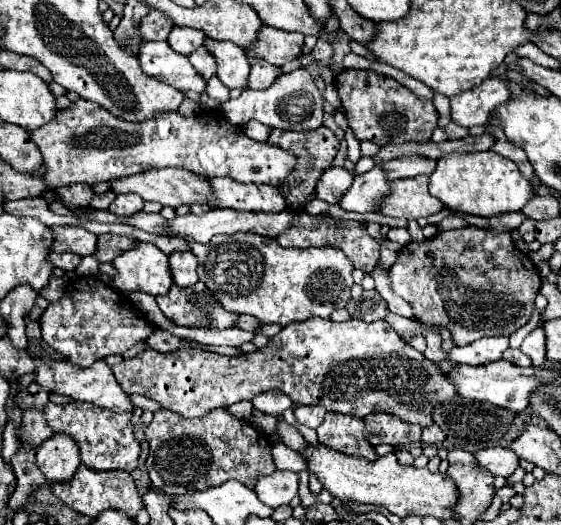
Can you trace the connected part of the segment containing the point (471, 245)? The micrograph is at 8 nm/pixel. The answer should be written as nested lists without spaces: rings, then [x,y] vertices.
[[[479,227],[439,231],[435,237],[423,243],[411,241],[401,249],[389,277],[393,291],[411,303],[415,319],[425,325],[449,329],[455,345],[469,345],[483,337],[511,335],[531,319],[535,311],[535,295],[541,289],[541,275],[535,263],[521,249],[517,249],[511,235],[483,231]]]

